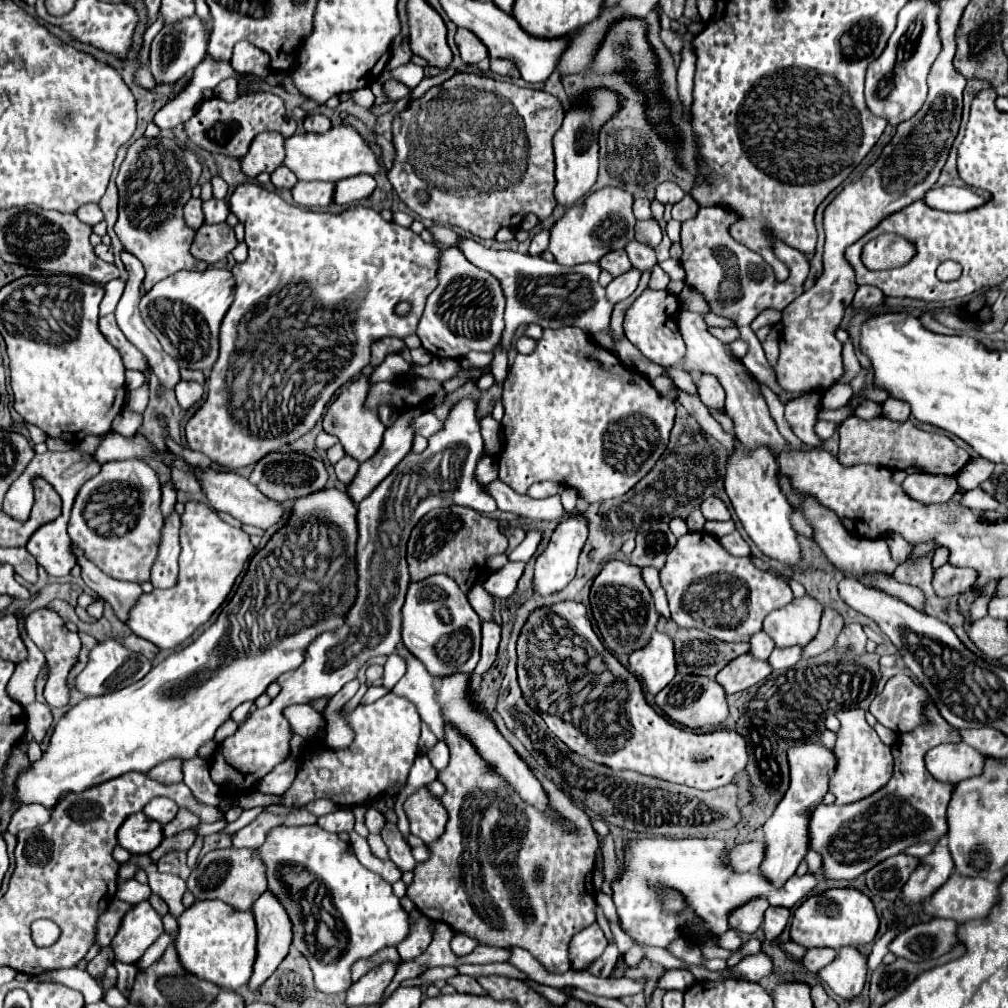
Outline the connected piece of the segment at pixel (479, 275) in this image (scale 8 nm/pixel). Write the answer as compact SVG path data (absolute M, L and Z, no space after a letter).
M445 247L441 249L441 257L437 259L437 279L439 285L435 291L427 297L425 311L421 315L421 321L417 325L417 337L421 339L421 345L435 357L465 357L469 351L493 351L495 345L501 339L503 333L503 309L505 309L505 295L501 289L501 283L481 269L477 269L457 247Z

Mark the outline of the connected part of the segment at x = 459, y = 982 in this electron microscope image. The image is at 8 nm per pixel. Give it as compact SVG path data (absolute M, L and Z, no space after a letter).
M455 975L451 979L447 979L449 985L453 985L459 993L471 993L471 995L487 995L487 991L477 983L475 977L469 975Z

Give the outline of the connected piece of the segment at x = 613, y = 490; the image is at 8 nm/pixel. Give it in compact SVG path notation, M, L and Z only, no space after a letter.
M545 329L533 353L517 355L503 383L503 407L505 447L499 455L499 479L521 495L537 481L575 487L587 503L615 499L633 489L663 455L675 423L675 403L659 395L639 371L627 369L603 351L581 329Z

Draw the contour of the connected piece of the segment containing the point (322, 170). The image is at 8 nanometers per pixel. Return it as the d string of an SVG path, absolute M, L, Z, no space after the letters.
M331 127L327 133L305 133L305 135L293 135L285 139L285 161L283 165L287 169L293 169L293 173L299 177L299 181L341 181L359 173L375 175L379 171L379 163L375 159L375 153L365 145L361 135L347 127Z

